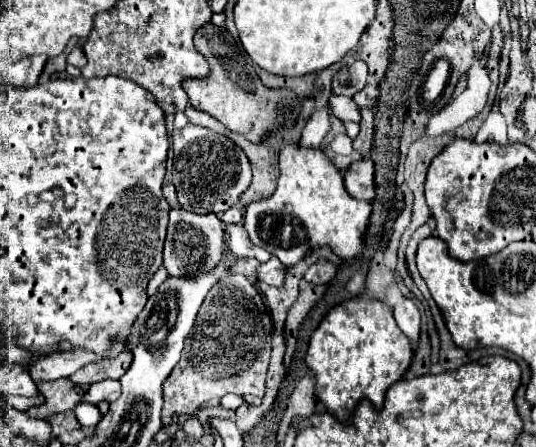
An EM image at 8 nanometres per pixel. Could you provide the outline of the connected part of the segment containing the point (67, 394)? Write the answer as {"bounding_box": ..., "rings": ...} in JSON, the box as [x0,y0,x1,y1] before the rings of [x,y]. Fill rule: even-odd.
{"bounding_box":[26,379,80,419],"rings":[[[56,379],[56,381],[40,381],[38,391],[44,395],[44,403],[38,407],[30,407],[26,413],[32,419],[46,419],[56,413],[72,411],[80,401],[80,385],[72,383],[70,379]]]}

